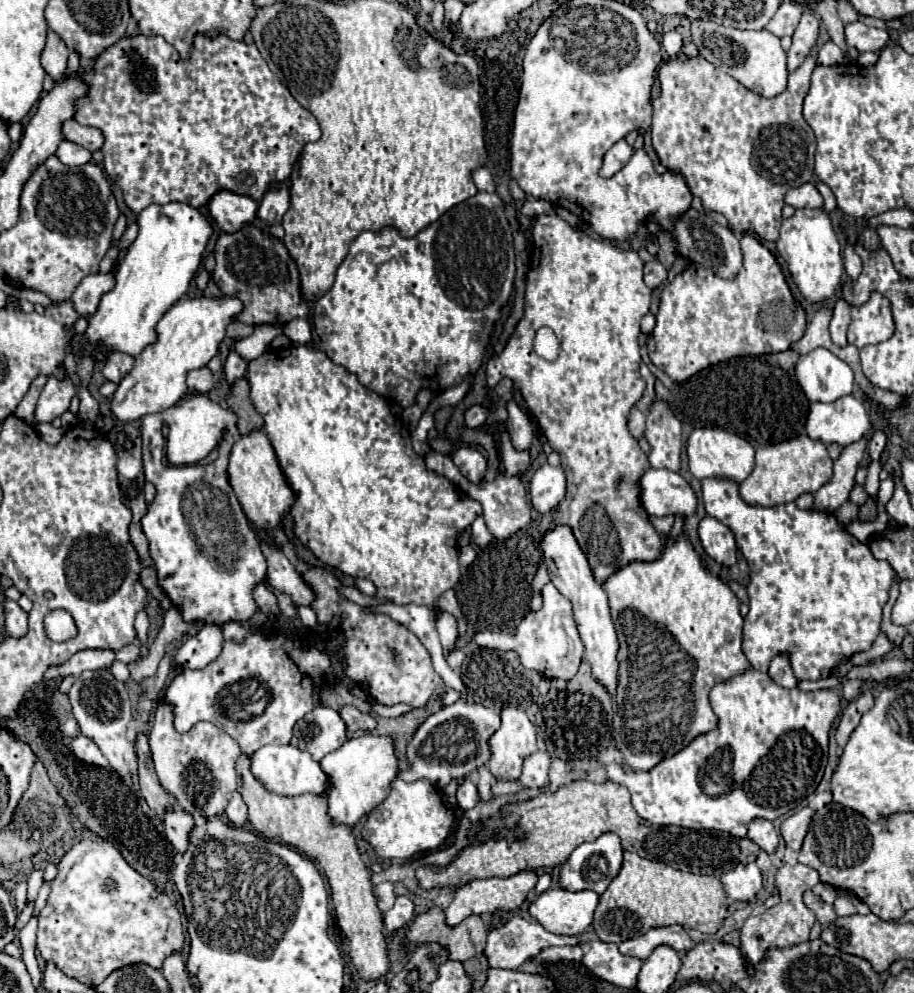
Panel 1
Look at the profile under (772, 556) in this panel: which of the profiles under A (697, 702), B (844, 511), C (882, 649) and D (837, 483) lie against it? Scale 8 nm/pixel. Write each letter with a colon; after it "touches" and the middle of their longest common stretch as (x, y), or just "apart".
A: touches (741, 644)
B: touches (837, 520)
C: touches (867, 648)
D: touches (821, 511)

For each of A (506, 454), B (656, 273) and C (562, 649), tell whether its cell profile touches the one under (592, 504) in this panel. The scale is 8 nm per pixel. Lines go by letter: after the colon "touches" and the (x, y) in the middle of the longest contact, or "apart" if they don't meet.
A: apart
B: touches (644, 279)
C: apart

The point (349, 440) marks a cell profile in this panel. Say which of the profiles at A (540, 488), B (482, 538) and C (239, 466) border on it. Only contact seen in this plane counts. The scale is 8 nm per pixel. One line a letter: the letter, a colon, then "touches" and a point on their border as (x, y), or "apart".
A: apart
B: touches (473, 521)
C: touches (280, 468)

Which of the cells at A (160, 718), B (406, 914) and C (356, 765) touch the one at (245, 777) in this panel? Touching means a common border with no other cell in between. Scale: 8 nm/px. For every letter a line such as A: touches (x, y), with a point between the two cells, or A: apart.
A: touches (236, 771)
B: touches (384, 924)
C: touches (331, 815)

